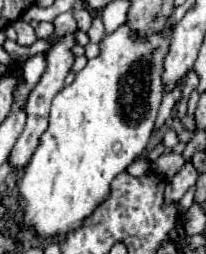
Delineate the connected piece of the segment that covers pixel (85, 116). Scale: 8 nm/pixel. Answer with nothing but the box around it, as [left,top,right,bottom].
[18,24,172,238]

